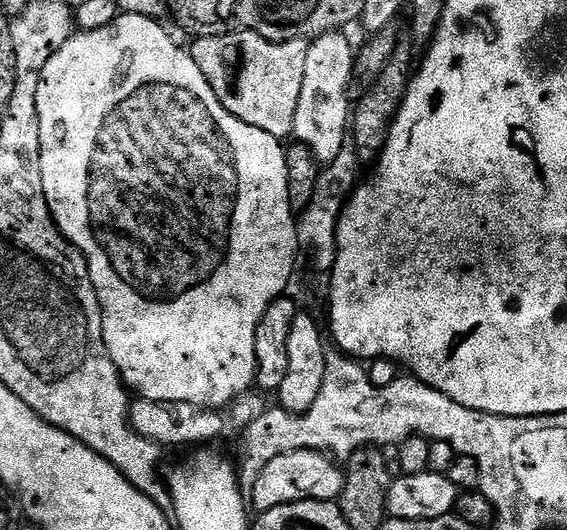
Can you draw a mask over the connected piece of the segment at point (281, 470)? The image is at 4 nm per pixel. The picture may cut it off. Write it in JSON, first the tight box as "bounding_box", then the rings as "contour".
{"bounding_box":[249,451,345,512],"contour":[[[294,451],[285,453],[265,469],[261,469],[261,477],[249,489],[249,503],[256,512],[277,509],[277,505],[296,503],[302,499],[338,500],[343,491],[345,471],[336,460],[322,451]]]}

